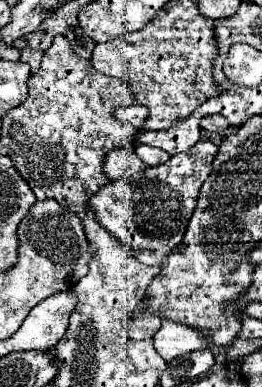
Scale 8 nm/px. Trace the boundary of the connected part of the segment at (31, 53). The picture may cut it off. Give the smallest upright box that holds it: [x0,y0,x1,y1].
[20,49,44,73]

